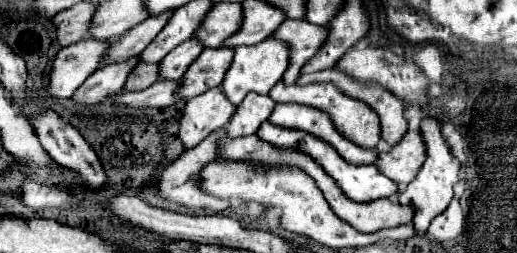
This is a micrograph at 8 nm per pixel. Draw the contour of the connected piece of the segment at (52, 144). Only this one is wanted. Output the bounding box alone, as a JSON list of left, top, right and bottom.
[32,111,106,189]

